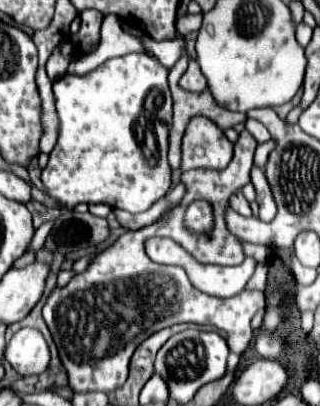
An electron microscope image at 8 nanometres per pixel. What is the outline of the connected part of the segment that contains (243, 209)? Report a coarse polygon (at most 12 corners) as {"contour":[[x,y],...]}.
{"contour":[[241,191],[230,198],[230,207],[242,216],[252,216]]}

